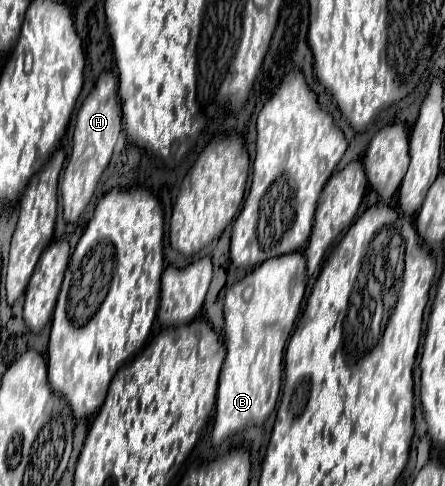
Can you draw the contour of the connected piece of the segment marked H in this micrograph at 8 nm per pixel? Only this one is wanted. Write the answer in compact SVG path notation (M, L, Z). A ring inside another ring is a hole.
M106 71L98 77L96 87L90 91L90 95L84 99L78 119L76 119L76 129L74 129L74 147L70 155L70 163L66 165L64 179L62 179L62 207L64 207L64 219L66 223L78 221L86 205L90 203L96 185L104 173L104 169L110 163L116 139L122 131L122 109L118 101L118 81L112 71Z

